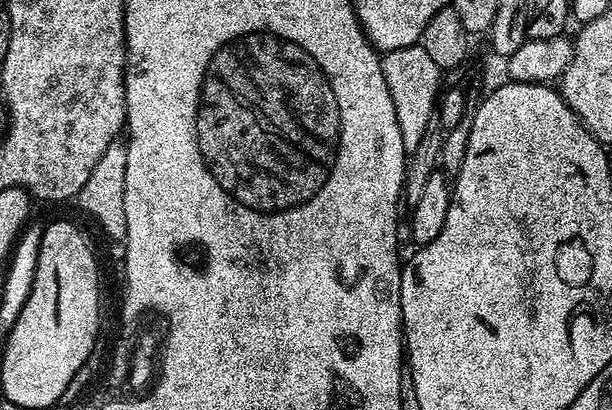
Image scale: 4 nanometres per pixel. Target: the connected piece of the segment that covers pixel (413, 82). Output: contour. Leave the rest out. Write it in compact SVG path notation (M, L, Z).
M420 45L384 52L381 55L381 64L383 77L387 77L391 101L395 103L395 117L399 117L399 133L403 133L403 145L406 152L413 153L413 150L424 141L429 122L432 119L434 122L439 92L442 90L443 68L435 65L435 61L431 61L430 55L427 54L427 49Z

